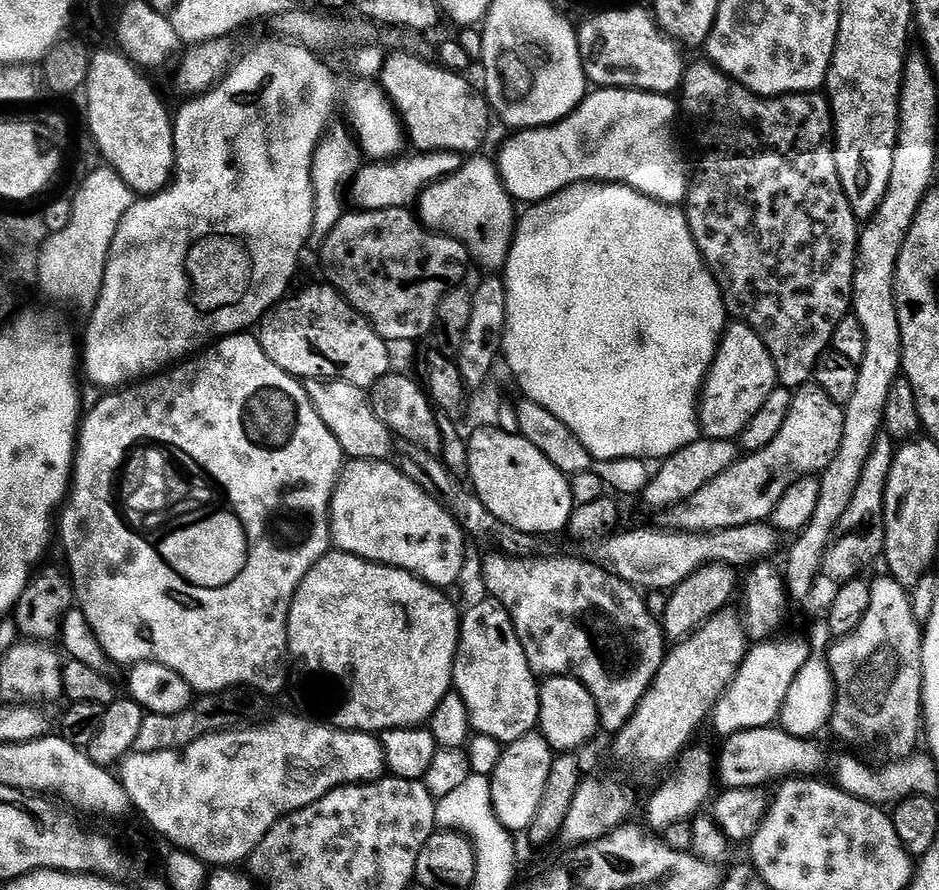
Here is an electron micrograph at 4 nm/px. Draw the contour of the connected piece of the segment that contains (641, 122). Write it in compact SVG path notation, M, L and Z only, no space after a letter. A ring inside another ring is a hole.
M597 87L595 90L589 91L584 101L577 106L564 120L558 121L544 128L528 128L524 131L517 131L512 134L508 141L500 148L500 158L498 157L498 167L501 180L506 190L516 202L521 202L531 206L539 201L547 200L549 196L555 196L564 188L570 187L576 183L586 183L588 181L599 181L602 184L625 184L634 190L638 190L642 194L646 194L655 200L661 200L664 204L680 206L688 199L688 185L690 183L689 169L684 169L684 160L680 157L680 152L676 149L676 124L678 128L678 104L677 101L668 94L658 92L637 92L631 88L602 88Z

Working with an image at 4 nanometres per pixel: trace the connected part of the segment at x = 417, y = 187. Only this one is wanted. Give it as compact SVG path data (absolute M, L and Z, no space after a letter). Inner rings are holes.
M438 151L423 154L413 154L409 159L392 164L385 162L372 162L359 167L348 188L348 200L353 209L357 211L380 211L392 207L413 207L424 189L429 185L447 178L460 168L466 161L465 155L454 151Z

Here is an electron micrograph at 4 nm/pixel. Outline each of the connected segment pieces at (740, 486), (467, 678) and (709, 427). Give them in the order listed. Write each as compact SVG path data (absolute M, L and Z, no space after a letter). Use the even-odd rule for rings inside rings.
M817 384L803 385L795 391L787 418L778 436L768 447L749 453L739 459L730 469L718 475L708 485L686 501L659 513L654 520L662 530L689 531L697 534L705 531L720 531L726 528L740 528L743 525L763 523L774 513L784 494L800 480L823 473L834 460L842 444L845 432L844 408L835 403Z
M483 599L468 613L460 616L460 645L456 648L456 662L452 666L454 692L464 703L472 732L481 732L482 735L497 740L500 746L507 746L537 731L540 723L540 689L538 677L522 650L522 642L514 630L510 614L500 605L500 601Z
M732 322L724 329L720 348L700 397L700 431L709 440L735 441L778 387L774 357L749 324Z

